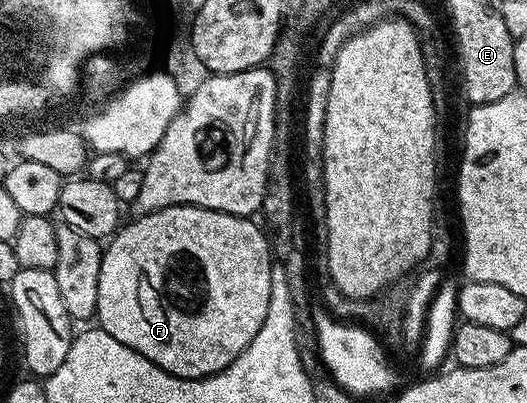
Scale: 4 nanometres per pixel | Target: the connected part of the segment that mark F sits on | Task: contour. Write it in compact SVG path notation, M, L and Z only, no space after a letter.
M168 206L150 214L137 216L134 222L126 221L117 233L108 239L101 256L99 268L99 304L96 321L100 329L107 331L119 344L127 344L159 368L180 378L206 378L227 368L255 340L255 332L263 328L263 316L267 316L267 304L271 304L271 272L275 269L275 258L266 231L248 217L239 214L224 214L202 206Z

